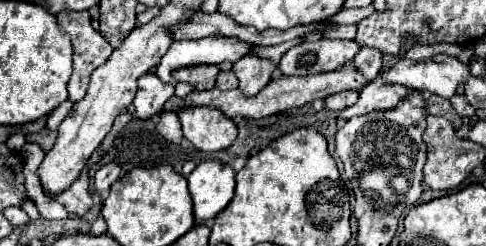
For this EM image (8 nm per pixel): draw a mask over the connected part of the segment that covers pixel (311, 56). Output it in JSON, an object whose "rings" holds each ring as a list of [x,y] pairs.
{"rings":[[[328,40],[304,42],[290,48],[282,60],[280,70],[286,76],[308,76],[320,72],[340,70],[344,62],[352,60],[360,52],[360,46],[354,40]]]}

